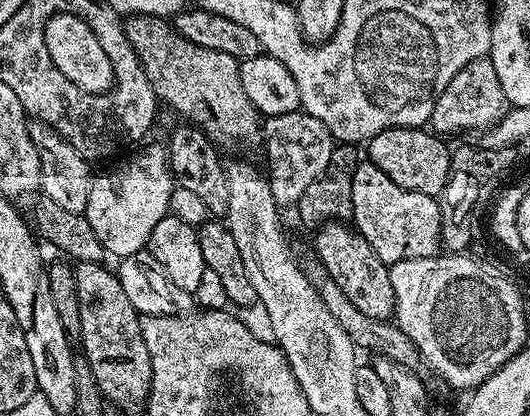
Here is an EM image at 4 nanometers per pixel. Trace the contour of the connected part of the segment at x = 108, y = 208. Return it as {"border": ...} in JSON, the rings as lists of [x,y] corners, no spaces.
{"border":[[[162,145],[151,146],[101,176],[96,175],[91,181],[84,216],[104,251],[116,258],[134,257],[142,251],[150,243],[153,227],[168,215],[174,187],[174,176]]]}

